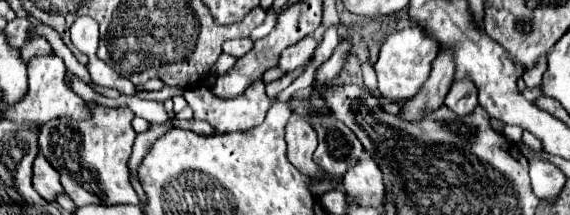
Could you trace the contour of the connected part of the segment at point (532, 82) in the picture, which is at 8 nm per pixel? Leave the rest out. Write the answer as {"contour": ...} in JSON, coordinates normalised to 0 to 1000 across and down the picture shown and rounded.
{"contour":[[[949,274],[949,293],[946,293],[942,321],[935,321],[935,330],[921,330],[921,340],[918,340],[918,377],[921,377],[925,405],[946,405],[946,386],[949,386],[949,349],[956,340],[956,330],[953,330],[953,321],[956,321],[956,284],[960,284],[960,274]]]}

